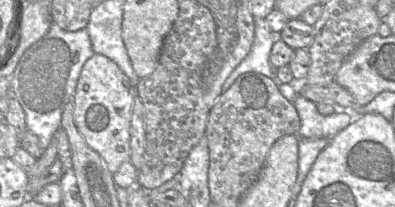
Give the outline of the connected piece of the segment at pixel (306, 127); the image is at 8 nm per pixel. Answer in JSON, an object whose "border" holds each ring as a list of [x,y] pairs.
{"border":[[[301,95],[295,97],[293,104],[300,118],[299,138],[331,139],[351,123],[346,113],[321,115],[316,104]]]}

